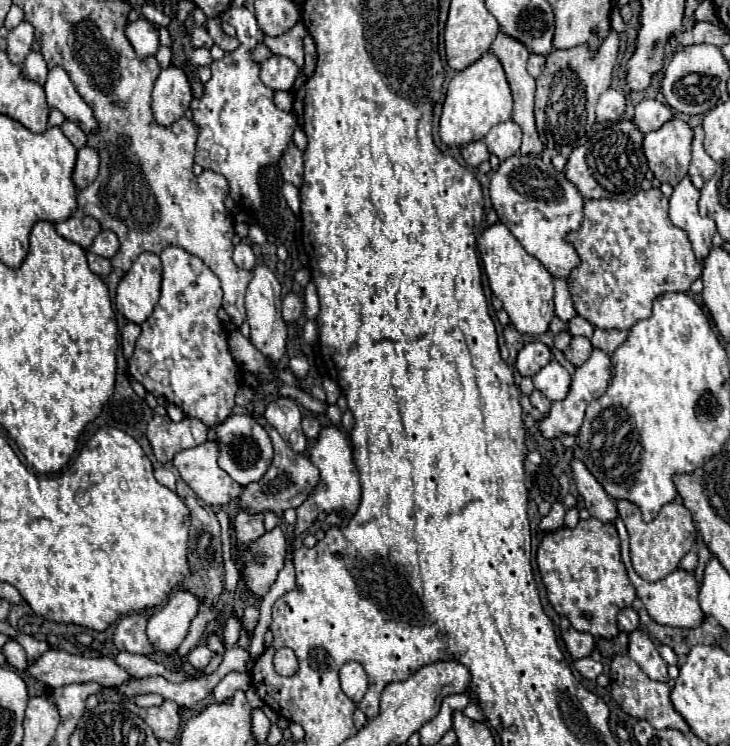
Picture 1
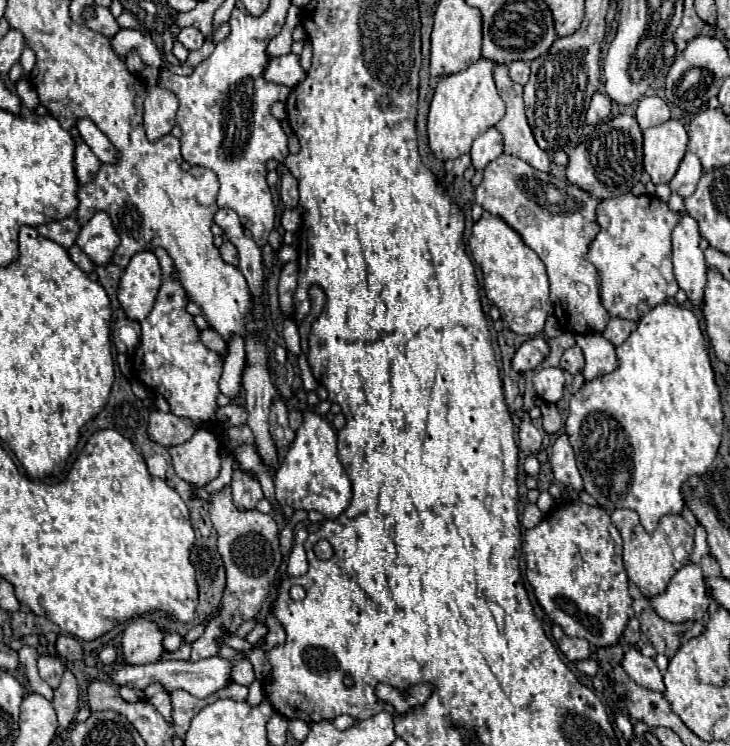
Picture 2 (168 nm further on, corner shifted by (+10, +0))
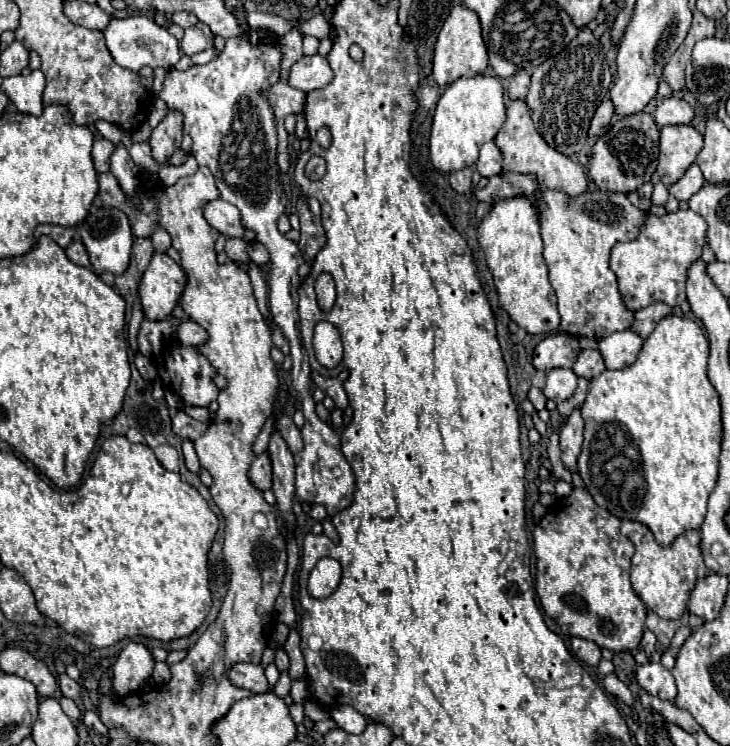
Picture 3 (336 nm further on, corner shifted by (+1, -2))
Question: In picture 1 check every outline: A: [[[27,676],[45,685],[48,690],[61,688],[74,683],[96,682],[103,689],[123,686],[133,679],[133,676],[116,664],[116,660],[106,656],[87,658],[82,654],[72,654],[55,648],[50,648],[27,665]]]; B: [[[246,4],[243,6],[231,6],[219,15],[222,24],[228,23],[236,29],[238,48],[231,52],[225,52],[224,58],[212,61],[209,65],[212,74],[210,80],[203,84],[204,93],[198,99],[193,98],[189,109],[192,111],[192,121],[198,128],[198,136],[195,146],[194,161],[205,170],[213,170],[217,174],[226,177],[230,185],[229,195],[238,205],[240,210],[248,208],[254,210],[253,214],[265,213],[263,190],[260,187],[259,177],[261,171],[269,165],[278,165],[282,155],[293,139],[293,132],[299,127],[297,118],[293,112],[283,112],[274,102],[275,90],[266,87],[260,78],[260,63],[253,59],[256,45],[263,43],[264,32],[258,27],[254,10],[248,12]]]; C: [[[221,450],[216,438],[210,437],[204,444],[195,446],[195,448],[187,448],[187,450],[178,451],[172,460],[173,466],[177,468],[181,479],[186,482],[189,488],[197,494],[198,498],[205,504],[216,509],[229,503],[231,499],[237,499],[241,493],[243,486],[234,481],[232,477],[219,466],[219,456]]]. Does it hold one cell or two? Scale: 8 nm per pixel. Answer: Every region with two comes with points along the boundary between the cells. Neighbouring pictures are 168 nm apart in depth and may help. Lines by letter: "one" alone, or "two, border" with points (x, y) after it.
A: one
B: one
C: one

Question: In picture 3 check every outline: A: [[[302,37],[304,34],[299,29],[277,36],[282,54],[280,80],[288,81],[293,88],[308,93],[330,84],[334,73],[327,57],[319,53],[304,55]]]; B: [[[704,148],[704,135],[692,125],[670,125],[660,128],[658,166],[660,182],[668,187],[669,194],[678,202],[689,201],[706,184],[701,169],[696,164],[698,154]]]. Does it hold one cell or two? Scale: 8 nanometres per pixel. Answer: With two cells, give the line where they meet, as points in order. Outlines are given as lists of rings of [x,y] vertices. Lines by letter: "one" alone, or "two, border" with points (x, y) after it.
A: two, border (304, 55), (289, 69), (288, 80)
B: two, border (695, 163), (682, 176), (668, 187)

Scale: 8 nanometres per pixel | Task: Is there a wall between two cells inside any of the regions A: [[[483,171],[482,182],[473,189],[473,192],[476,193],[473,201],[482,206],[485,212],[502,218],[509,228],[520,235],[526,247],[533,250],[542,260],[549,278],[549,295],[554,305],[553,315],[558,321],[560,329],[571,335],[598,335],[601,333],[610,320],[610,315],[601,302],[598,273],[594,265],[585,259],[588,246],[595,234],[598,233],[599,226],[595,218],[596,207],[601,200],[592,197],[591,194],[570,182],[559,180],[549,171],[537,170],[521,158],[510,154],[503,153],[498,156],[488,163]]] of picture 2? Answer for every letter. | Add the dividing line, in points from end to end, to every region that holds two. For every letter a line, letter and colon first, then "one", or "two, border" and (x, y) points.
A: one

